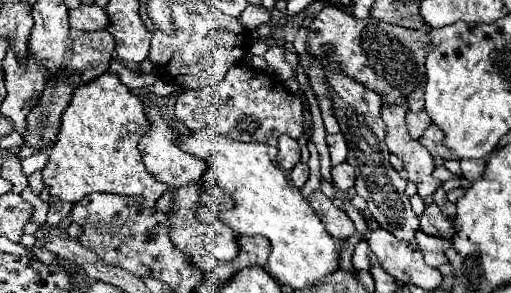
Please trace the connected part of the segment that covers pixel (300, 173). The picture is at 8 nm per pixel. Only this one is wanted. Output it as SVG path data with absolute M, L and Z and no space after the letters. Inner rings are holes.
M297 163L293 167L293 171L291 171L293 185L299 187L299 189L303 189L303 185L307 183L307 179L309 179L309 167L307 167L307 163Z

